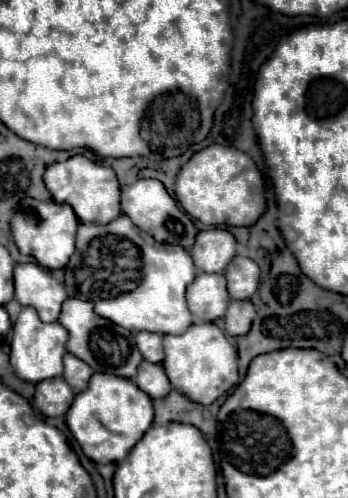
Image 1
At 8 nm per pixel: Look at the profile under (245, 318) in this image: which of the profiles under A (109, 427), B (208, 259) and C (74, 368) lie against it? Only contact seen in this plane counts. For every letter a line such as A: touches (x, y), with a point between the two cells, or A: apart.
A: apart
B: apart
C: apart

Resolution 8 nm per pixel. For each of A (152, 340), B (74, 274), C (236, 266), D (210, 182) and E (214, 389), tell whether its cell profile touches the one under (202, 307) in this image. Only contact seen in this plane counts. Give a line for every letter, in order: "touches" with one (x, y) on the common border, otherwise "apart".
A: apart
B: touches (185, 297)
C: touches (226, 286)
D: apart
E: touches (207, 321)

